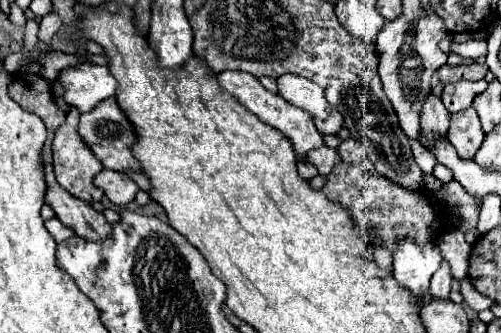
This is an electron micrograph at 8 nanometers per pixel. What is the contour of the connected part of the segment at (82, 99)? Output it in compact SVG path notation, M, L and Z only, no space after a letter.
M74 65L60 71L62 85L66 89L64 101L78 107L82 113L92 111L98 103L114 97L118 91L118 81L106 67L100 65Z

